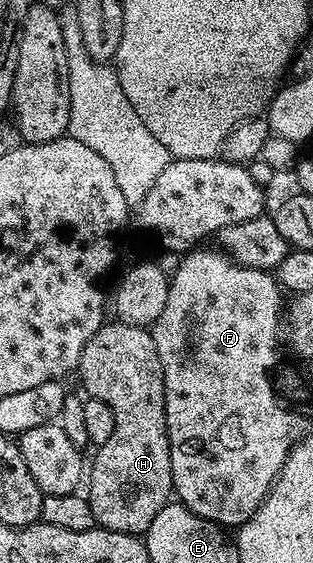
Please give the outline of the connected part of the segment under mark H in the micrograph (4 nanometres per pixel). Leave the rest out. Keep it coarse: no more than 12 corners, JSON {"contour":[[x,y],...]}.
{"contour":[[106,321],[76,373],[113,409],[87,497],[102,530],[144,535],[174,497],[163,364]]}

